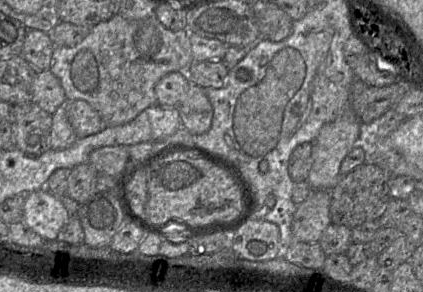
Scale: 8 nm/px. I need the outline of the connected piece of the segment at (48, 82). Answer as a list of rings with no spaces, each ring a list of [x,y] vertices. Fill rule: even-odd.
[[[50,70],[36,71],[33,79],[33,102],[51,115],[66,104],[65,91]]]

